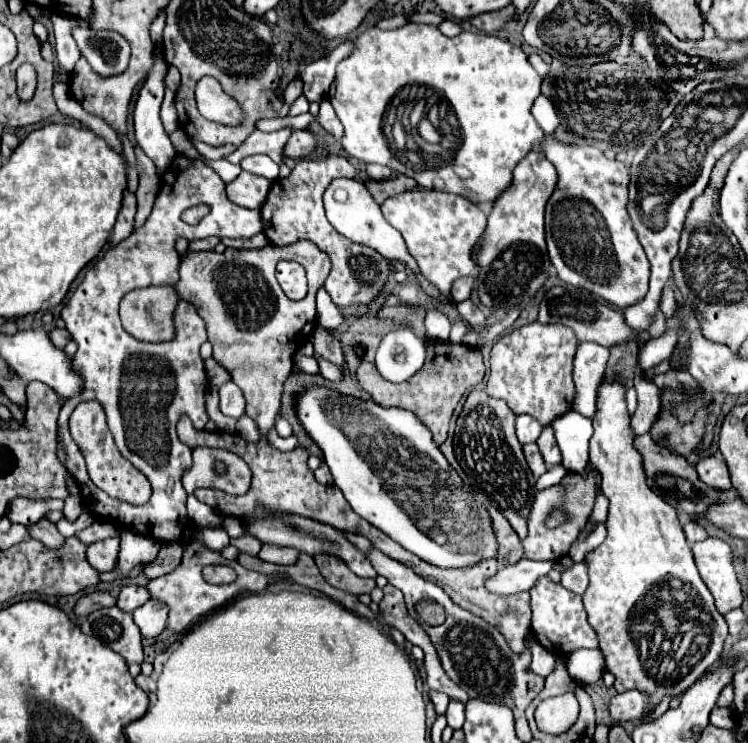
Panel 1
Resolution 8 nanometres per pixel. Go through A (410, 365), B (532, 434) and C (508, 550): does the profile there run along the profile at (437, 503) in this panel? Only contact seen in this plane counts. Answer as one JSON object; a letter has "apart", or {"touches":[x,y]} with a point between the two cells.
{"A":"apart","B":"apart","C":{"touches":[492,529]}}

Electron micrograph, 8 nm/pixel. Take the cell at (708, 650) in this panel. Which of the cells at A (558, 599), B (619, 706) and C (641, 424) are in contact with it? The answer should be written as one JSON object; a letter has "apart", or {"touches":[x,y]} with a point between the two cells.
{"A":{"touches":[589,623]},"B":{"touches":[642,695]},"C":{"touches":[631,427]}}

